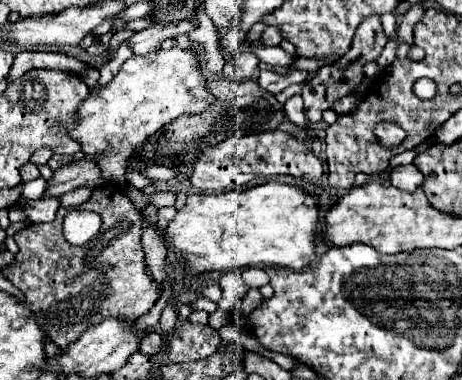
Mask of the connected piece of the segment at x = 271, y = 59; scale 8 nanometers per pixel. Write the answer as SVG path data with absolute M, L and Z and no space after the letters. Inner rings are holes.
M261 41L249 43L249 49L257 55L257 59L261 63L267 63L271 67L289 67L293 63L293 59L295 59L295 55L285 53L281 47L267 47Z

